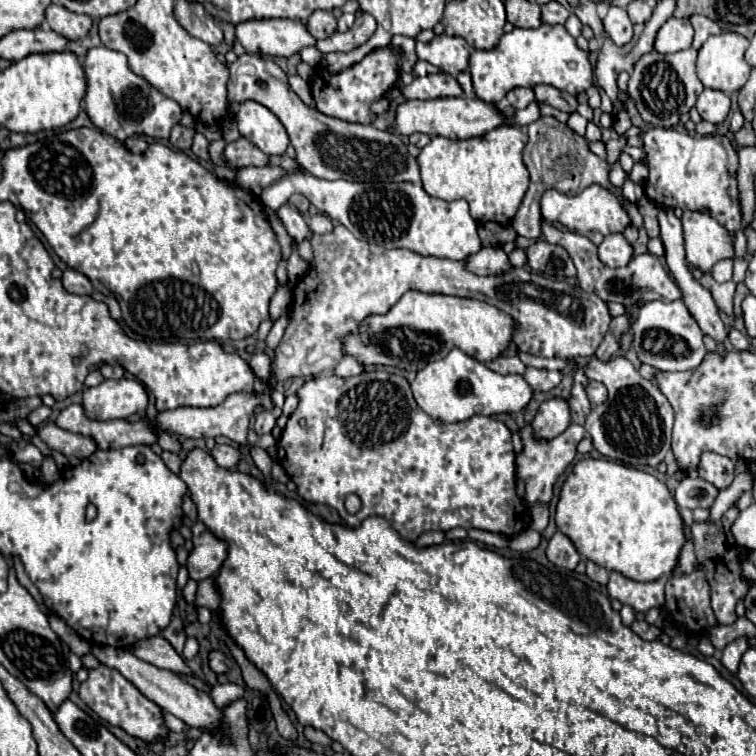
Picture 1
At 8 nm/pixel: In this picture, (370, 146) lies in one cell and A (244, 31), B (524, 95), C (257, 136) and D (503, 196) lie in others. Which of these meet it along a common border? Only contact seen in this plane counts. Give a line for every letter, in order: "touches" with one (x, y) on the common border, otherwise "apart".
A: touches (258, 55)
B: apart
C: touches (269, 111)
D: touches (418, 169)

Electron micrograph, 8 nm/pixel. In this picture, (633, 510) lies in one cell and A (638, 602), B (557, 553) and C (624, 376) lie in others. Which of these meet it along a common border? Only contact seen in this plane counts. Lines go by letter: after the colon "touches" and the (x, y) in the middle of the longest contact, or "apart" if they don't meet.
A: touches (634, 579)
B: touches (572, 542)
C: touches (625, 463)

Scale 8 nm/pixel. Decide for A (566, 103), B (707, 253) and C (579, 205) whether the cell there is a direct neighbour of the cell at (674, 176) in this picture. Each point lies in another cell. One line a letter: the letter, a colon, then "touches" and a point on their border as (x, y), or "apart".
A: apart
B: touches (721, 224)
C: apart

